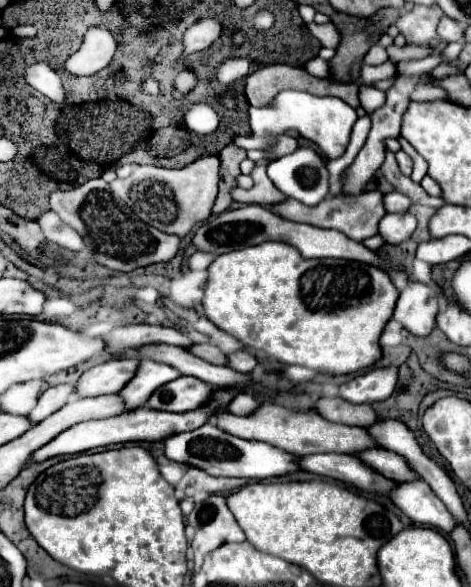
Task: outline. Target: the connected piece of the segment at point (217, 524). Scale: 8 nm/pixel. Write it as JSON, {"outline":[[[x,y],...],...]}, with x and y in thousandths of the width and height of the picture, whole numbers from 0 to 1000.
{"outline":[[[446,843],[429,860],[412,867],[403,888],[412,888],[416,901],[416,911],[408,918],[412,973],[429,966],[433,949],[463,935],[463,928],[514,925],[522,918],[518,905],[505,898],[497,877],[480,864],[480,850],[471,843]]]}

